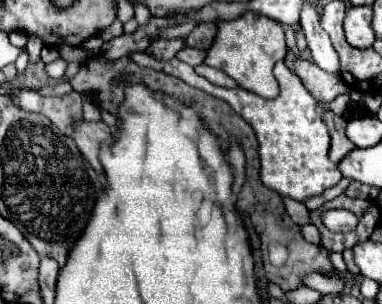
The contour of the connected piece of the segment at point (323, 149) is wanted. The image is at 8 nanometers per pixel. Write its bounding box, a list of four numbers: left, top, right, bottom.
[129,52,341,202]

